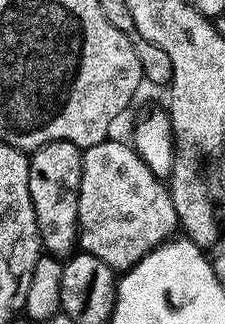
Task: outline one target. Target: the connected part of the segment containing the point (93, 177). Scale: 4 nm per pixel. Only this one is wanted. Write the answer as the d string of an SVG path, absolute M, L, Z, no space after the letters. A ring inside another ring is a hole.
M106 139L81 154L81 182L77 196L77 244L80 252L103 259L115 271L124 271L139 263L152 249L170 240L178 232L175 207L169 198L166 182L157 177L132 144Z

